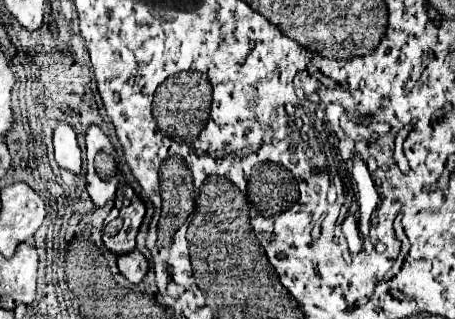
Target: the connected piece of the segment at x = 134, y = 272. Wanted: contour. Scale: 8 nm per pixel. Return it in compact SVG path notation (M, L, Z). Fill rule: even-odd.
M134 249L118 257L118 269L130 283L140 283L148 271L148 261L138 249Z

